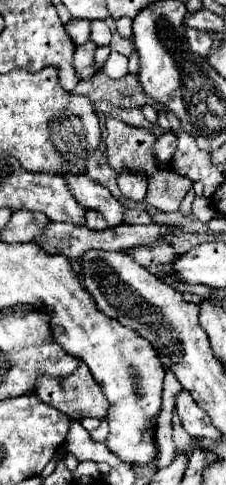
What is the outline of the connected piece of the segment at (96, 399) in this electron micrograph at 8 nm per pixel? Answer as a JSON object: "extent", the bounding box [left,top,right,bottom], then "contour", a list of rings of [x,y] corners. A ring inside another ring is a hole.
{"extent":[35,361,107,419],"contour":[[[79,361],[77,373],[71,373],[61,381],[55,377],[37,377],[35,393],[43,403],[73,419],[105,417],[107,413],[107,399],[83,361]]]}

